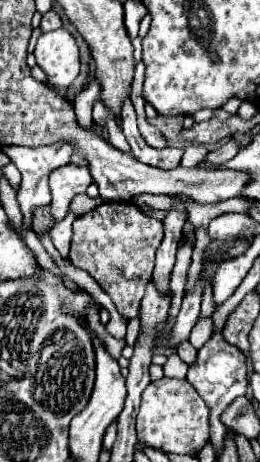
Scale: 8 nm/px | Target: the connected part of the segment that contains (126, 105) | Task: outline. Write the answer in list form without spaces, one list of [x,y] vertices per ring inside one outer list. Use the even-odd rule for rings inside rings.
[[[127,97],[127,101],[123,101],[123,111],[121,111],[121,125],[123,125],[123,133],[133,149],[135,159],[151,165],[151,167],[159,167],[159,169],[175,169],[181,161],[181,153],[183,149],[175,149],[175,147],[165,147],[165,149],[153,149],[145,143],[145,139],[141,137],[139,129],[137,129],[137,119],[135,119],[135,109],[131,99]]]

